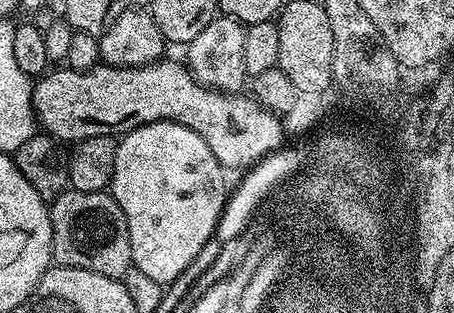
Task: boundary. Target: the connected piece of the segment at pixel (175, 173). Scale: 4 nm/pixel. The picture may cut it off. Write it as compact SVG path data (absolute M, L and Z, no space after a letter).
M170 121L144 123L142 127L134 127L132 131L126 132L118 140L115 148L115 168L113 169L109 191L110 194L115 196L117 205L121 205L121 209L127 218L129 241L131 242L131 262L134 267L141 269L141 273L146 273L149 277L153 277L153 281L164 285L169 285L181 274L185 269L185 265L189 265L189 261L193 261L193 257L197 257L197 253L201 253L204 245L212 239L215 227L219 224L219 218L223 216L223 207L229 198L229 186L227 187L227 179L223 174L225 174L225 168L222 163L217 161L217 157L213 157L209 145L205 145L205 141L197 133L193 133L193 129L189 129L180 123L172 123Z

